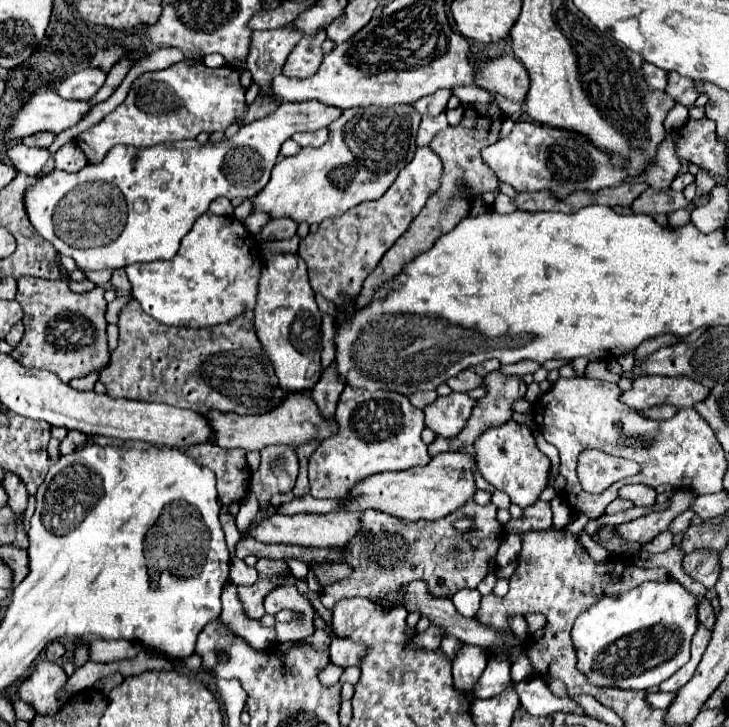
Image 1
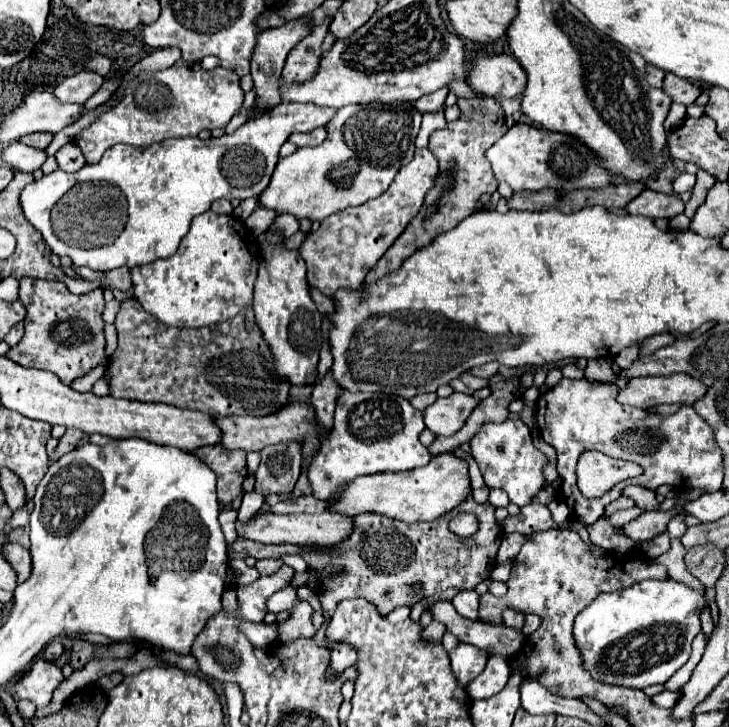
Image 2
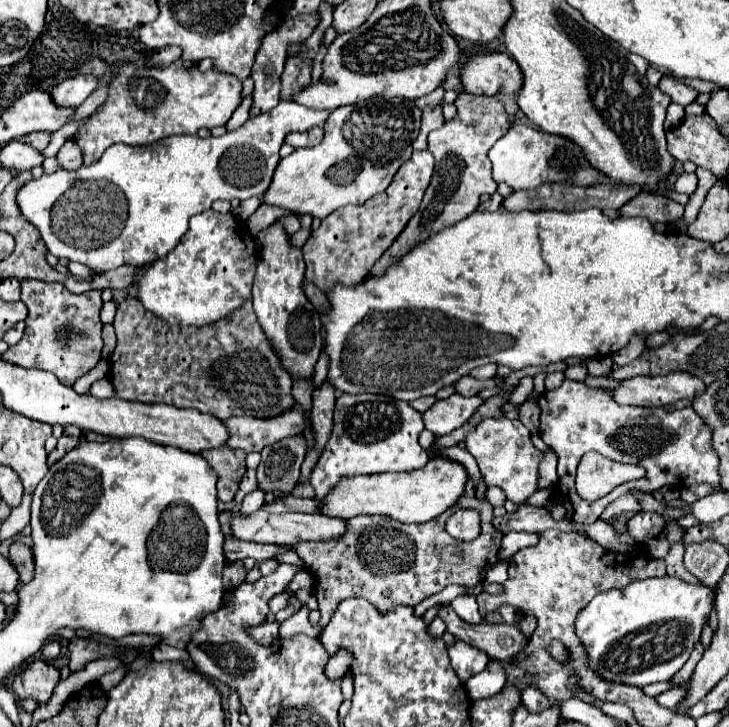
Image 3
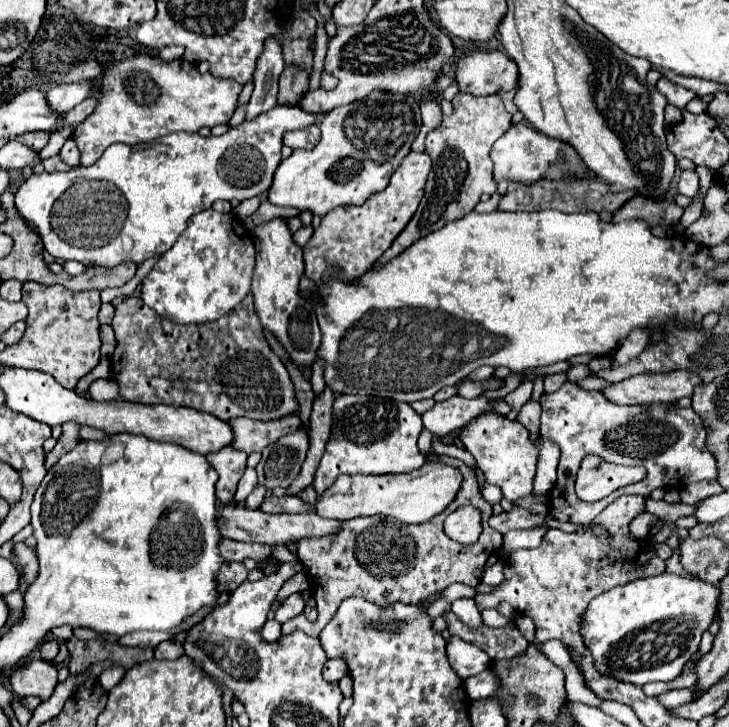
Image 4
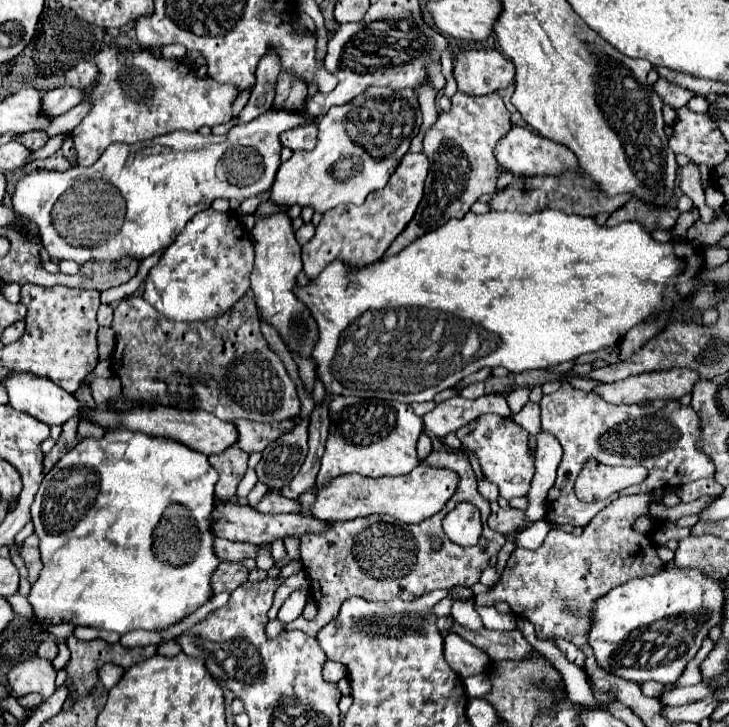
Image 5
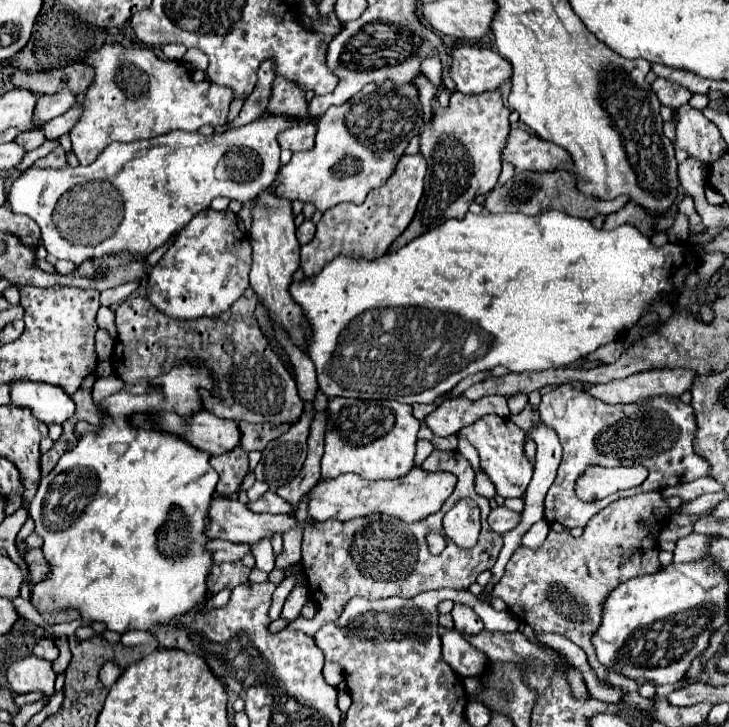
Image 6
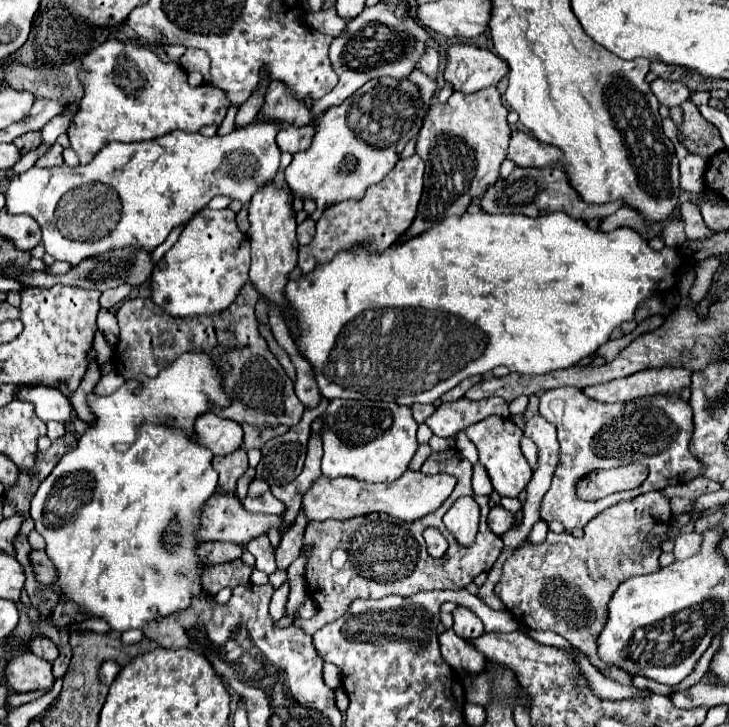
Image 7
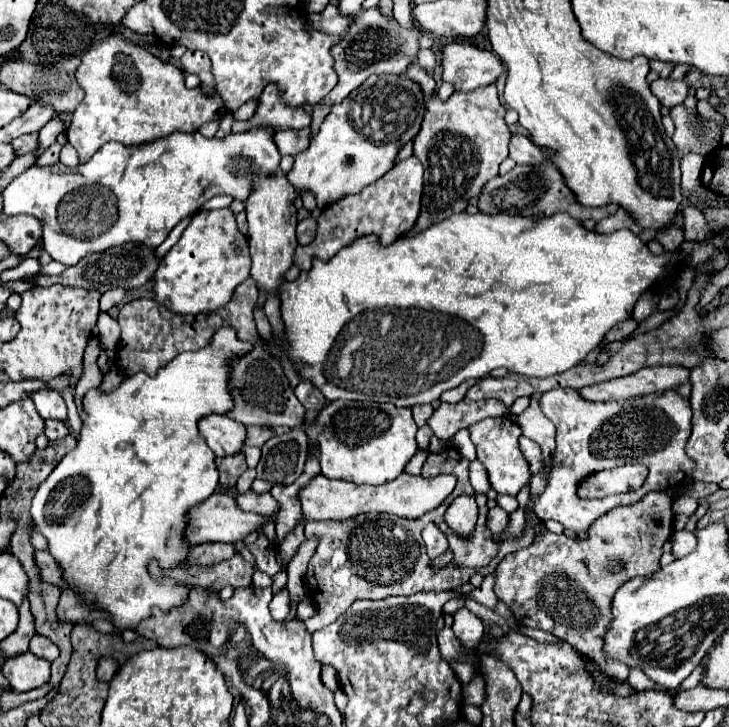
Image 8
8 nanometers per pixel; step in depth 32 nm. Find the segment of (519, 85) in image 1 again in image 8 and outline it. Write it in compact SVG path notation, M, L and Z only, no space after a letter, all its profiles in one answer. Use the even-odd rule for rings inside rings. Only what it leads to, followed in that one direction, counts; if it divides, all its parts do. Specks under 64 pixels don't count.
M450 42L442 46L440 64L444 80L452 82L456 90L464 92L496 82L504 70L498 56L466 42Z

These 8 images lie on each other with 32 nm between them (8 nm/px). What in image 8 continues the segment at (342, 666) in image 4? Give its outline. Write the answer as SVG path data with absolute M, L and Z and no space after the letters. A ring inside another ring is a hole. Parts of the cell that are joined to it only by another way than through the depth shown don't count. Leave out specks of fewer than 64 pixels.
M322 666L320 678L322 678L322 684L324 684L328 690L336 692L336 690L340 688L340 684L338 684L338 676L336 676L336 670L334 670L332 666Z

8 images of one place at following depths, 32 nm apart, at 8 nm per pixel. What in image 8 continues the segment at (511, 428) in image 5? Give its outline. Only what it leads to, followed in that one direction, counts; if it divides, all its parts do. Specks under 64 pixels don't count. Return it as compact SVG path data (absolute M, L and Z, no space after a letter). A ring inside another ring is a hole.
M504 416L504 418L484 418L476 424L472 424L468 430L470 430L472 442L476 446L476 456L486 466L490 486L498 494L516 496L520 492L520 488L530 482L530 468L518 446L518 438L522 434L520 426L512 418Z

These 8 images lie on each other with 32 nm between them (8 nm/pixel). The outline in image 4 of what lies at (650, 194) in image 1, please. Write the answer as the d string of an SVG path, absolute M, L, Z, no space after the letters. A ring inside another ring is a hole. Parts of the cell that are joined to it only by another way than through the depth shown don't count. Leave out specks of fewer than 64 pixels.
M634 196L630 202L626 202L612 218L612 222L622 222L622 220L644 220L654 226L672 226L680 220L682 208L674 202L666 200L648 200L644 196Z

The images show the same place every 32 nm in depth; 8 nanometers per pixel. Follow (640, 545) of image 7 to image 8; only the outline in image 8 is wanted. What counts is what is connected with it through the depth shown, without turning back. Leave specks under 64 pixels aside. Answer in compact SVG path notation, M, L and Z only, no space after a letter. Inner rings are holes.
M650 492L638 504L610 510L588 530L586 540L572 540L544 530L528 548L504 556L496 568L494 594L506 602L518 622L528 628L552 632L558 622L560 640L572 642L572 646L588 656L602 672L608 672L608 676L614 676L618 682L626 682L626 664L602 652L602 638L612 622L612 596L620 584L636 576L650 576L660 568L662 544L672 536L672 530L672 496L666 492ZM614 558L624 560L624 570L618 574L606 572L606 564Z

